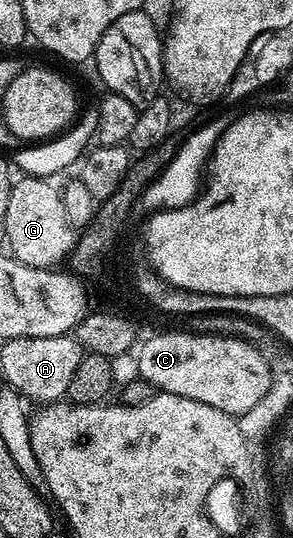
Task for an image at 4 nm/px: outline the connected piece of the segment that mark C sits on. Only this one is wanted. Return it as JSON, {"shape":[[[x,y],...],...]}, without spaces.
{"shape":[[[165,331],[143,343],[135,351],[139,361],[139,376],[158,392],[166,391],[179,397],[210,403],[215,405],[215,409],[223,409],[234,417],[244,414],[265,395],[265,374],[269,371],[269,363],[263,356],[257,355],[252,342],[241,346],[225,333],[196,335],[193,331]]]}

